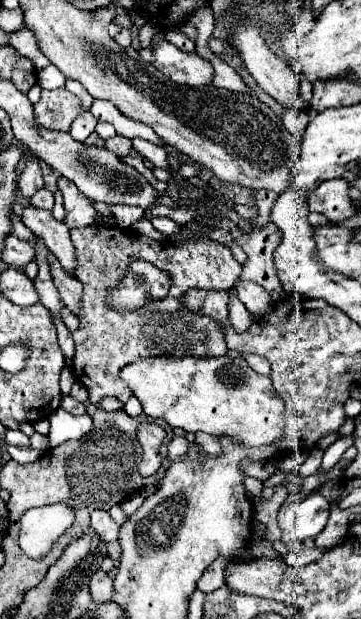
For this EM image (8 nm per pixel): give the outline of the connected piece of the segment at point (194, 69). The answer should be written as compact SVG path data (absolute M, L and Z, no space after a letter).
M161 42L155 48L155 68L177 84L209 86L213 82L213 66L195 52L181 52L171 42Z

